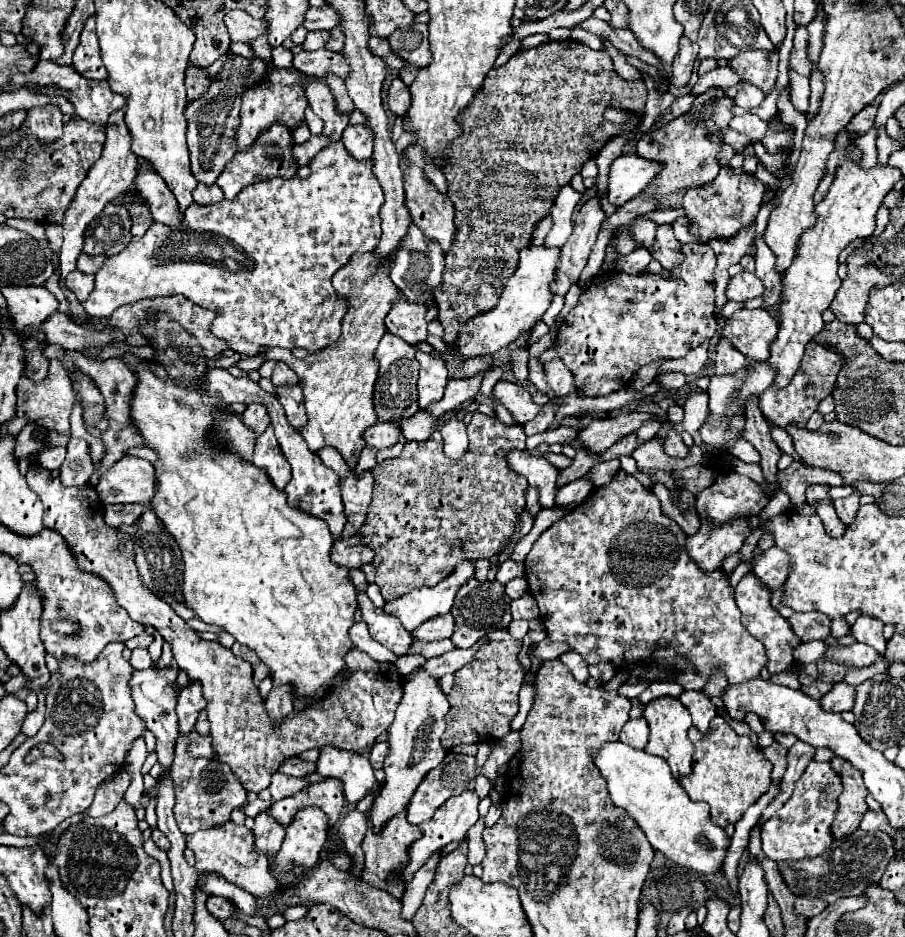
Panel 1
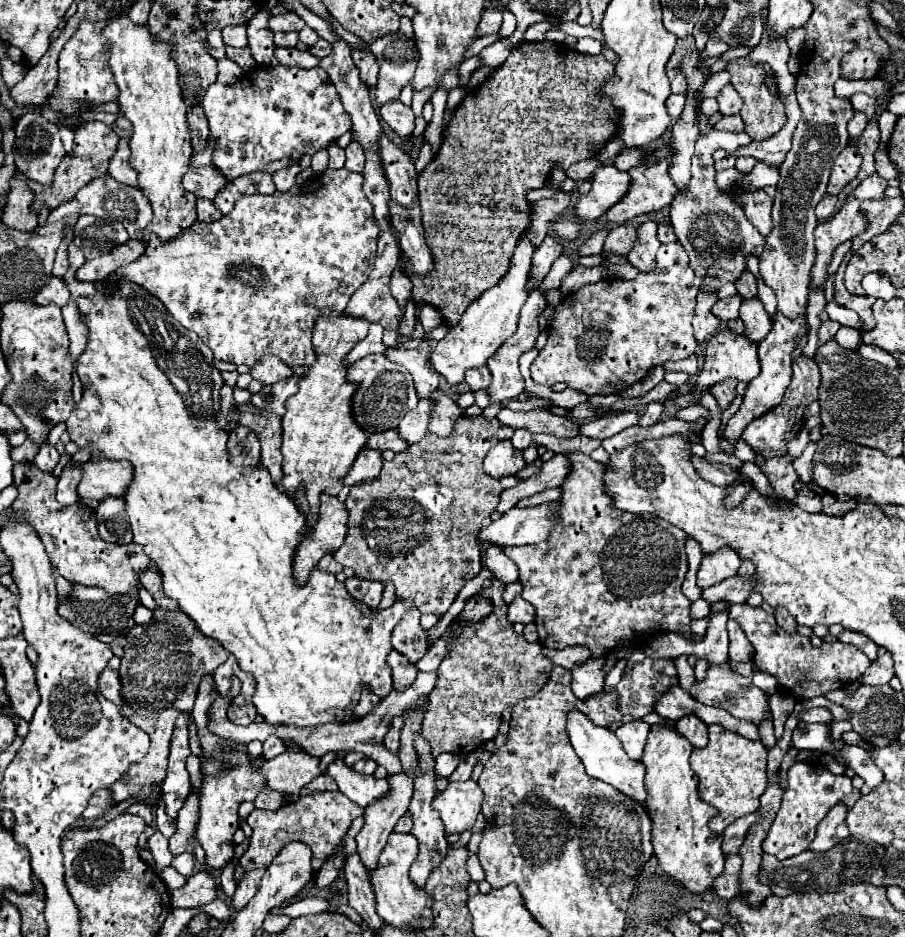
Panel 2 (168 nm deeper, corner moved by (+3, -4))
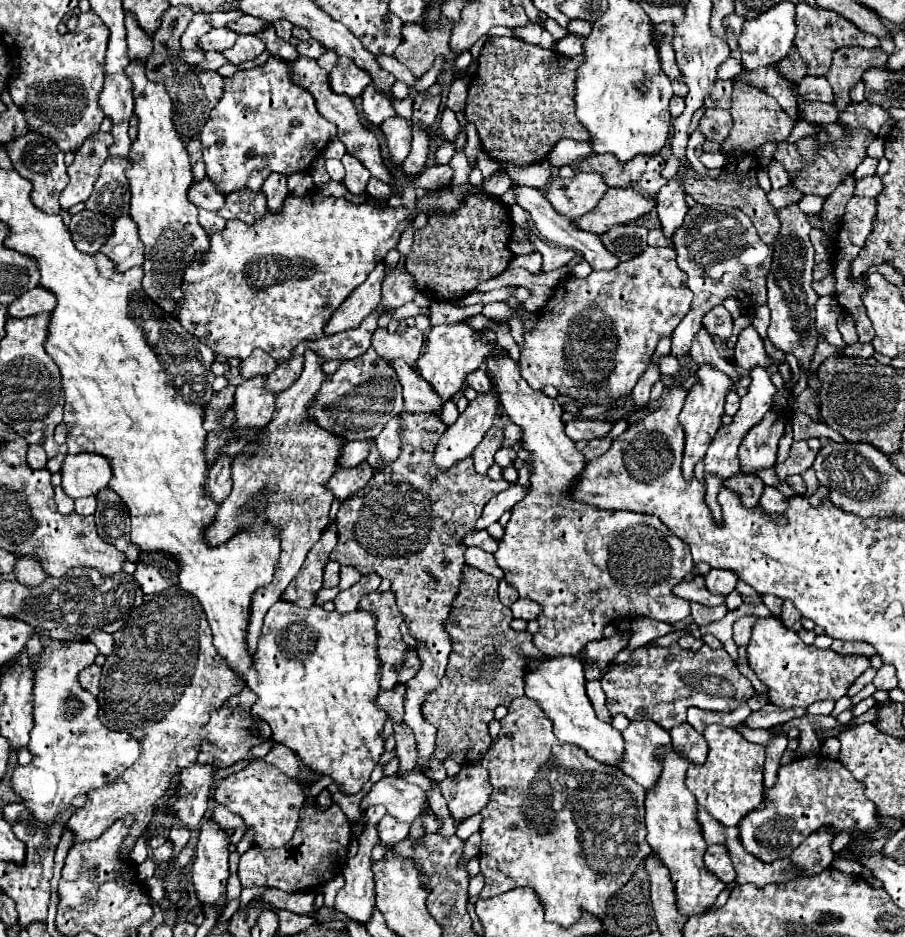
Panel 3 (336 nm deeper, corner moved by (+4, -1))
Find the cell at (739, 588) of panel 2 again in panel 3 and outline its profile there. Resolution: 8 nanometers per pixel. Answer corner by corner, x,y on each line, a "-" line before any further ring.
695,577
695,579
683,579
677,587
673,587
673,593
679,595
681,599
687,599
687,601
697,601
701,605
707,605
707,607
713,607
713,605
721,605
725,603
725,595
713,595
709,593
709,589
705,587
705,581
703,577

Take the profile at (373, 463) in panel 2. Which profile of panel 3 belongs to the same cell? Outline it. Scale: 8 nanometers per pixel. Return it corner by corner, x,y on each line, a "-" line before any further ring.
365,461
365,463
359,463
357,467
339,469
333,475
333,479
329,479
329,489
333,491
333,495
339,501
345,501
353,493
357,493
359,489
363,489
369,483
371,477
373,477
373,467

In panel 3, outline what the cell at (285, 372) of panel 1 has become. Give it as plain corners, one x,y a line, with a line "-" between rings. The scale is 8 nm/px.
253,351
253,355
245,361
241,361
241,377
243,379
253,379
255,375
269,375
277,367
277,361
267,355
267,351

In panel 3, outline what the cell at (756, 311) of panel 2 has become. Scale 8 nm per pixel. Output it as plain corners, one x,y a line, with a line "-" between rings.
753,325
745,327
739,333
739,339
737,339
737,345
735,345
735,361
743,369
753,369
757,365
769,367
773,363
769,359
767,351
765,351
765,347
763,347
763,339
759,337
759,333

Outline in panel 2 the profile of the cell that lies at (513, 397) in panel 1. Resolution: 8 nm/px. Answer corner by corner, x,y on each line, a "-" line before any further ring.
502,408
496,416
510,428
524,428
528,432
546,432
562,438
572,438
580,434
580,422
574,422
564,416
556,416
550,410
530,410
530,412
516,412
510,408

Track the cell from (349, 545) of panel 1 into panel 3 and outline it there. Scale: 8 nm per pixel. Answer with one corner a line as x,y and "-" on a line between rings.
329,561
323,569
323,587
337,587
339,585
339,563

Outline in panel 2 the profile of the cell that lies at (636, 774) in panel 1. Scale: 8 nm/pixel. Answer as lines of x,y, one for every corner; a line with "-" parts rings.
570,710
566,714
568,722
566,722
566,732
570,738
570,744
576,752
576,756
582,760
582,764
586,766
586,772
606,784
612,784
616,790
620,790
622,794
628,794
630,798
638,800
638,802
646,802
646,786
644,786
644,766
642,762
634,762
626,756
622,742
618,740
618,736
602,726
596,726
586,714
582,714
580,710

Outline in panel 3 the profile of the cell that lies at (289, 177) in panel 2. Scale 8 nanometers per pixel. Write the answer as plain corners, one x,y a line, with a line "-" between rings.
269,175
263,183
263,193
267,195
267,207
269,211
279,211
283,205
283,199
289,195
287,191
287,177
285,175

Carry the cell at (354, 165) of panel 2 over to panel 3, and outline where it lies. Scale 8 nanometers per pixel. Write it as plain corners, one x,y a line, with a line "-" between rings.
345,155
345,157
341,159
341,163
345,165
345,171
347,171
347,175
345,175
345,179
343,179
345,187
347,187
351,193
355,193
355,195
363,193
365,187
367,187
367,181
369,181
369,177
371,177
369,171
365,171
365,167
361,167
361,161
359,161
359,159
353,159
353,155

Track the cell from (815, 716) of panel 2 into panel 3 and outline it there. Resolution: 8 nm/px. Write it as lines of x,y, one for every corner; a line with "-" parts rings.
771,703
765,705
761,711
755,711
747,717
747,725
749,727
759,727
759,729
769,729
769,727
775,727
779,723
787,723
791,721
793,717
803,717
807,715
805,709
783,709
783,707
773,707

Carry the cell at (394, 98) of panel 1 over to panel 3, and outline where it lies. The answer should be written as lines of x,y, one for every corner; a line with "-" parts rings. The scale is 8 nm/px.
395,115
393,119
387,119
385,125
381,125
385,137
387,137
387,145
389,145
389,153
391,159
401,165
409,153
411,147
411,127
407,119
401,119
399,115

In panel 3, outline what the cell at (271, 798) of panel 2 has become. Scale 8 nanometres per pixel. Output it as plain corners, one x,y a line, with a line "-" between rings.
253,759
243,771
231,773
215,789
217,803
241,815
245,819
247,829
255,831
255,843
263,849
283,847
293,837
299,821
299,809
305,797
307,795
297,779
287,779
283,771
265,763
263,759

